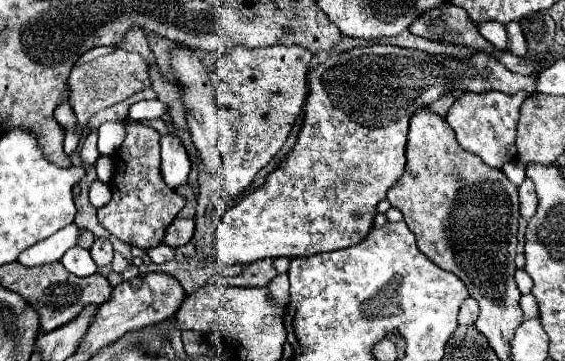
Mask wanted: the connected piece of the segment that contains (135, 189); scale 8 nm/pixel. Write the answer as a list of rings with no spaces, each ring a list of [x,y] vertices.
[[[137,121],[127,123],[127,137],[113,157],[117,173],[111,181],[113,199],[109,205],[99,209],[99,223],[121,241],[151,249],[165,237],[167,225],[185,205],[185,199],[169,189],[159,171],[159,133],[151,127],[143,127]]]

